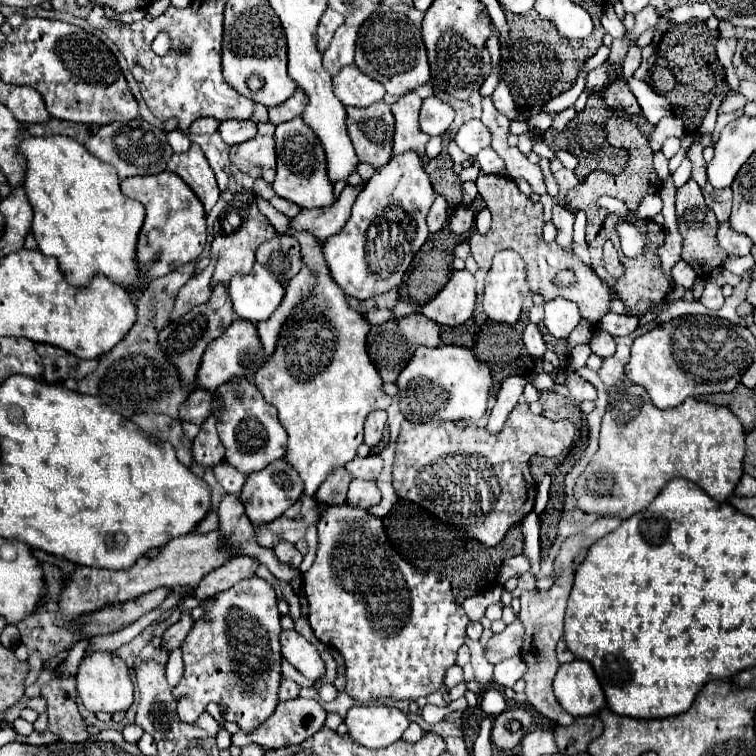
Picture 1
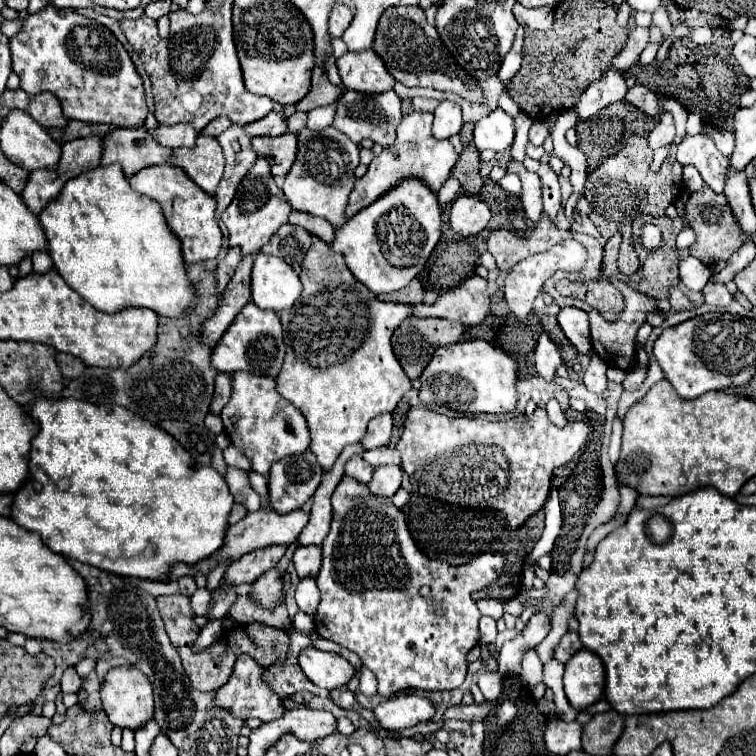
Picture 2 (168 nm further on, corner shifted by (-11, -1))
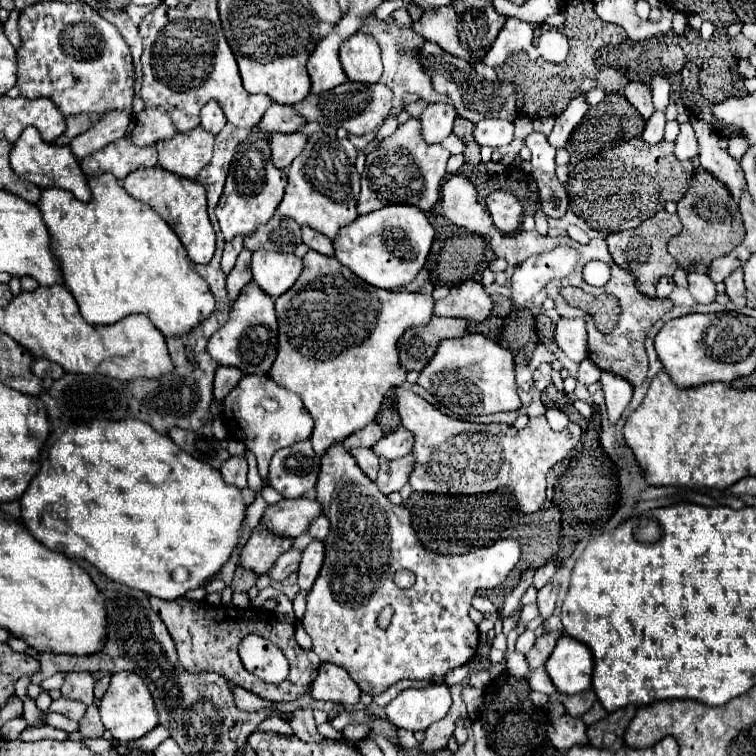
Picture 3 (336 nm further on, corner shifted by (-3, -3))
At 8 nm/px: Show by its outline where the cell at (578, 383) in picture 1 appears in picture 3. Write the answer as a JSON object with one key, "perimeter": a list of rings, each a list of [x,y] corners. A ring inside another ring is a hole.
{"perimeter":[[[584,359],[582,363],[580,363],[580,367],[578,367],[578,381],[580,383],[584,383],[584,385],[592,385],[592,383],[596,383],[596,381],[600,381],[600,369],[592,363],[592,361],[588,361],[588,359]]]}

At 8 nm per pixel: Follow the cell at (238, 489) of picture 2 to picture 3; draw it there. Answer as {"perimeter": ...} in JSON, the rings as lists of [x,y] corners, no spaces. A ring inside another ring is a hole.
{"perimeter":[[[230,457],[222,469],[220,469],[222,477],[226,483],[236,485],[238,489],[246,487],[246,473],[248,473],[248,461],[246,457]]]}

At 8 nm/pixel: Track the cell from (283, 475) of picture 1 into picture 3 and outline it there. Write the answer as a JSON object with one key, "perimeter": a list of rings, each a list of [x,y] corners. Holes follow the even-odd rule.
{"perimeter":[[[310,441],[294,443],[292,447],[276,451],[270,463],[268,483],[286,499],[302,497],[316,485],[320,471],[320,457],[312,451]]]}

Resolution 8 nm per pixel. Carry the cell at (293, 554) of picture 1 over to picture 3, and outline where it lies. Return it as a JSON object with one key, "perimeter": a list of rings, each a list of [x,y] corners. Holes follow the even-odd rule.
{"perimeter":[[[316,539],[302,553],[302,561],[298,569],[300,589],[306,589],[306,591],[312,589],[312,583],[316,581],[316,575],[320,573],[320,563],[324,563],[324,541]]]}

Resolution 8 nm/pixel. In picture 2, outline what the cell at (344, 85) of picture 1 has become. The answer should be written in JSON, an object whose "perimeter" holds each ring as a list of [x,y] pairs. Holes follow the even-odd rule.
{"perimeter":[[[366,49],[362,53],[344,53],[336,61],[336,67],[344,87],[358,93],[386,93],[388,89],[394,89],[396,83],[374,49]]]}

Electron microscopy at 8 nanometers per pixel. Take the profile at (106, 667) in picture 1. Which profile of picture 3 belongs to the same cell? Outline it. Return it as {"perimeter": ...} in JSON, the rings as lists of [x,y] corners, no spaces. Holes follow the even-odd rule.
{"perimeter":[[[116,673],[110,679],[110,687],[102,697],[102,705],[100,705],[100,717],[104,727],[112,733],[112,737],[120,743],[128,743],[128,741],[136,741],[140,737],[144,737],[148,731],[152,731],[160,721],[158,721],[158,711],[154,707],[152,695],[146,687],[146,683],[134,675],[134,673]]]}

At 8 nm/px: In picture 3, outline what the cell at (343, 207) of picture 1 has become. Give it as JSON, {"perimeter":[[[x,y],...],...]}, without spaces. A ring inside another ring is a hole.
{"perimeter":[[[408,119],[378,149],[366,155],[366,167],[362,173],[362,193],[358,201],[358,213],[370,213],[386,205],[414,205],[420,211],[430,211],[440,195],[440,185],[446,175],[446,163],[450,153],[442,145],[428,145],[420,135],[420,121]]]}

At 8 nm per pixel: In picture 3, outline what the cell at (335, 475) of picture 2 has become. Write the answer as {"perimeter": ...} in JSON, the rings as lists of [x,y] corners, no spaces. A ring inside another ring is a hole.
{"perimeter":[[[320,515],[316,521],[312,521],[308,533],[314,537],[314,539],[326,539],[328,537],[328,531],[330,531],[330,523],[328,523],[328,517],[326,515]]]}

